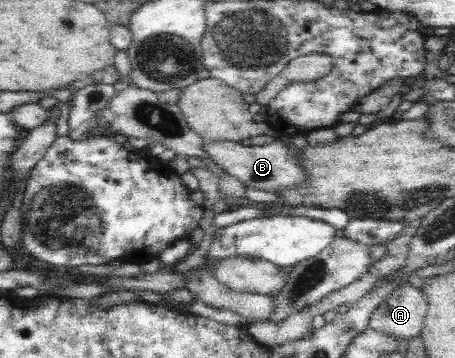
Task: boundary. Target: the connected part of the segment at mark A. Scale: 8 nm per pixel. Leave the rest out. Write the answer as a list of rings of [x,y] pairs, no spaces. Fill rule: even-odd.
[[[402,284],[370,313],[367,326],[394,340],[419,336],[428,300],[416,287]]]

